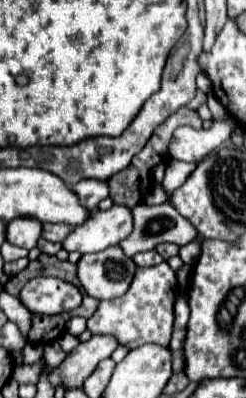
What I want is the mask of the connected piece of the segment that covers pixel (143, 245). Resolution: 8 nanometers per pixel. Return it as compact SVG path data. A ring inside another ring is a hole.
M168 201L162 205L140 203L132 209L132 215L134 231L120 243L128 257L140 251L150 251L158 243L186 245L196 237L196 229L188 223L188 219L180 217L180 213L172 209L172 203Z

